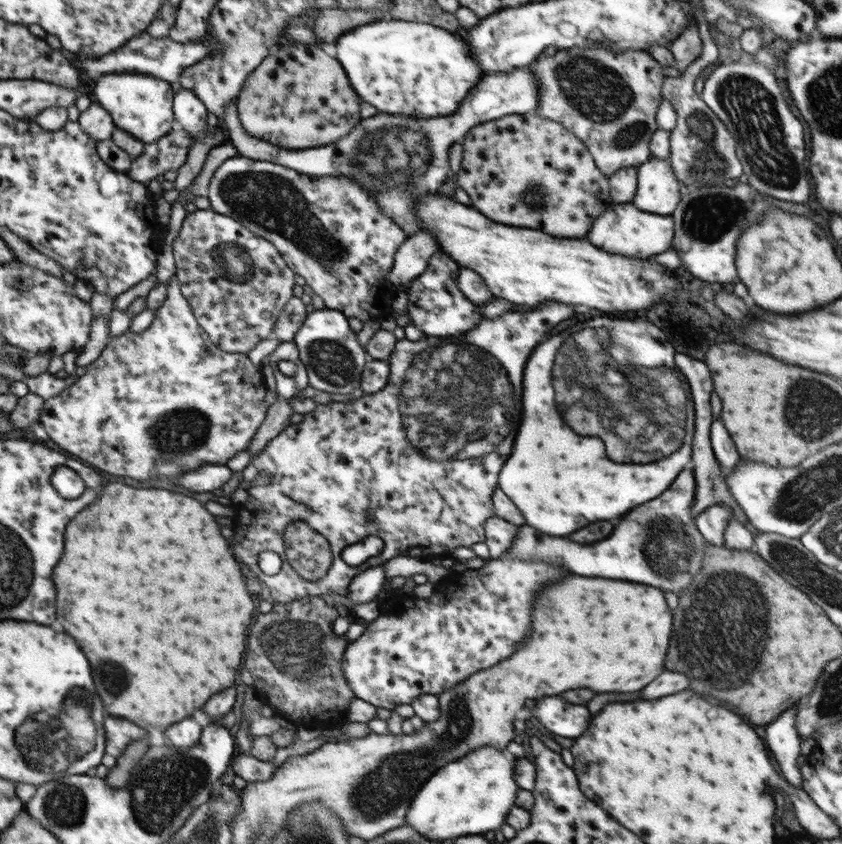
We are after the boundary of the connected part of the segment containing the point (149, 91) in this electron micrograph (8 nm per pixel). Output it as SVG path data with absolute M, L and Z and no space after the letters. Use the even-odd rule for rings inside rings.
M122 72L122 74L104 74L89 85L93 89L96 102L112 116L115 128L130 134L132 138L138 138L147 145L166 137L170 132L174 122L172 98L175 97L170 82L146 74Z

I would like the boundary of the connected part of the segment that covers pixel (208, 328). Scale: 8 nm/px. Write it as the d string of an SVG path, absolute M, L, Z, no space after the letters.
M203 207L187 213L173 241L172 250L176 260L175 276L180 283L181 294L189 301L198 322L220 349L248 353L262 339L272 337L279 314L293 298L296 274L286 265L270 241L256 236L233 216Z

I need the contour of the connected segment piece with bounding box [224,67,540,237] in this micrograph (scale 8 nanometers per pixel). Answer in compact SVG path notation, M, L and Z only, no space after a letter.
M531 67L496 72L480 77L480 81L468 91L458 110L450 115L414 117L377 112L369 118L361 118L354 128L338 141L306 150L285 149L246 134L238 120L236 100L238 97L226 104L224 119L229 126L229 140L236 146L239 156L273 162L314 178L354 178L366 190L376 192L376 204L382 208L382 212L390 216L392 222L398 224L407 237L411 237L421 229L414 204L424 194L439 192L452 173L448 163L450 147L455 142L461 142L471 128L483 122L510 114L534 112L540 103L540 94Z

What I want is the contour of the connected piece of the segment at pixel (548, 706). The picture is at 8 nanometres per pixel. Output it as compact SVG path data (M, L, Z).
M560 696L539 698L530 712L553 736L565 743L578 739L590 722L590 712L584 706L574 706Z

